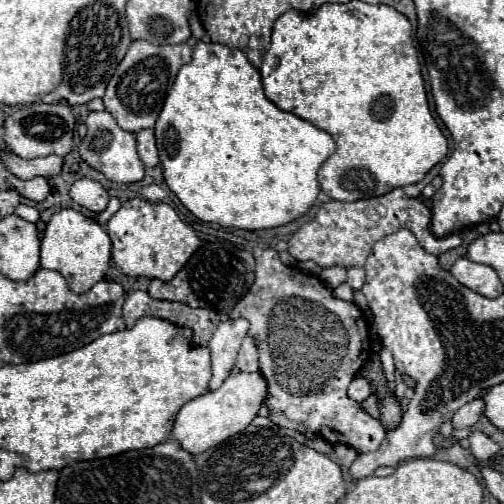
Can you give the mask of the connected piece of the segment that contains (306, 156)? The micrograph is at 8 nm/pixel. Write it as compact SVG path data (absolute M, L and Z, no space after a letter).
M197 42L193 60L189 64L181 66L181 70L175 78L175 84L169 90L169 94L163 102L161 114L155 122L155 138L157 138L157 150L159 150L159 158L161 158L161 166L163 166L163 178L169 186L169 190L181 200L181 204L203 222L215 222L225 228L243 228L243 230L275 228L275 226L283 226L283 224L303 216L319 194L317 170L335 152L335 142L327 132L315 128L311 122L305 122L291 112L279 110L271 100L265 98L259 70L247 60L247 56L239 48L229 48L225 44L205 44L205 42Z

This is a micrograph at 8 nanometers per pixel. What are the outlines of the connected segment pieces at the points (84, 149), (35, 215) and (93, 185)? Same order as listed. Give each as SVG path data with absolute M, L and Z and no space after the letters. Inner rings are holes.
M89 112L87 116L87 136L79 146L81 158L95 170L103 172L107 180L113 182L139 182L145 174L145 164L141 162L135 146L135 134L123 130L109 112Z
M19 204L15 214L27 222L37 222L39 220L39 212L35 210L35 206L25 206L25 204Z
M79 178L77 182L73 182L69 194L79 206L85 206L95 214L103 212L109 204L107 190L97 180L91 180L91 178Z

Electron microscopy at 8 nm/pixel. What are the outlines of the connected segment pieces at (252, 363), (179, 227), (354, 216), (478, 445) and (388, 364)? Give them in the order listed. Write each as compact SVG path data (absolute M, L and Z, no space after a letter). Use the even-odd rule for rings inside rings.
M245 336L241 350L237 354L237 368L243 372L257 372L259 370L259 360L257 360L257 346L251 336Z
M145 198L127 200L107 222L107 234L113 244L113 260L127 276L147 276L171 280L199 248L197 232L183 224L177 212L163 202L147 202Z
M395 188L383 196L369 198L369 200L357 200L357 202L325 202L317 210L315 218L303 224L291 238L289 238L289 254L303 262L313 260L321 268L329 266L341 266L341 268L355 268L365 266L365 260L377 240L383 236L389 236L401 228L409 228L421 248L433 256L439 256L447 250L453 250L461 244L461 238L457 234L449 234L445 238L435 238L431 234L431 210L419 200L409 198L403 188Z
M473 432L469 436L469 448L471 448L471 454L477 458L477 460L491 460L499 450L501 446L495 444L489 436L485 436L483 432Z
M387 346L381 348L381 366L383 366L383 370L385 370L385 378L389 380L389 390L393 392L393 388L395 388L393 370L395 370L395 366L393 366L393 354L387 350Z

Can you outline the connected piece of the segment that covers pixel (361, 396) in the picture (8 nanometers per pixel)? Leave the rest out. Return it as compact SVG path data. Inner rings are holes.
M357 376L357 378L351 382L351 386L349 386L349 390L347 390L347 396L349 396L351 400L355 400L355 402L361 404L367 396L371 396L371 386L369 386L369 382L367 382L365 378Z

